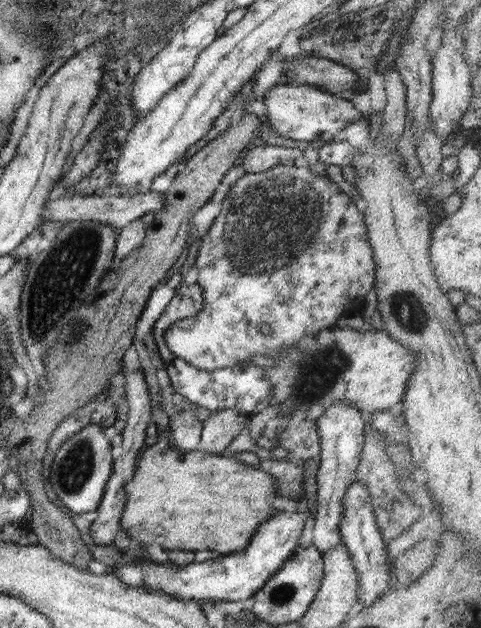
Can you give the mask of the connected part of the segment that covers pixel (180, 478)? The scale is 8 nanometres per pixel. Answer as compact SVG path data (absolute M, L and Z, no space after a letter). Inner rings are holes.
M156 414L154 419L158 422L158 441L150 445L140 452L138 460L136 460L136 476L132 480L128 480L126 484L126 492L128 492L128 502L126 502L126 510L122 514L122 520L120 520L120 528L130 536L133 540L133 547L143 548L138 542L142 544L160 544L162 548L166 550L190 550L196 552L198 550L214 550L214 552L219 552L220 555L238 552L240 548L246 548L248 546L248 540L252 540L252 536L256 534L256 528L260 528L260 524L264 524L264 520L270 520L272 518L272 512L276 512L277 507L274 507L268 500L278 497L278 488L275 486L277 484L276 478L258 468L258 466L244 465L238 458L232 456L226 456L225 454L213 455L199 449L193 450L192 452L182 452L179 448L174 446L174 442L171 440L171 436L166 434L166 428L168 420L170 420L170 415L166 414Z

